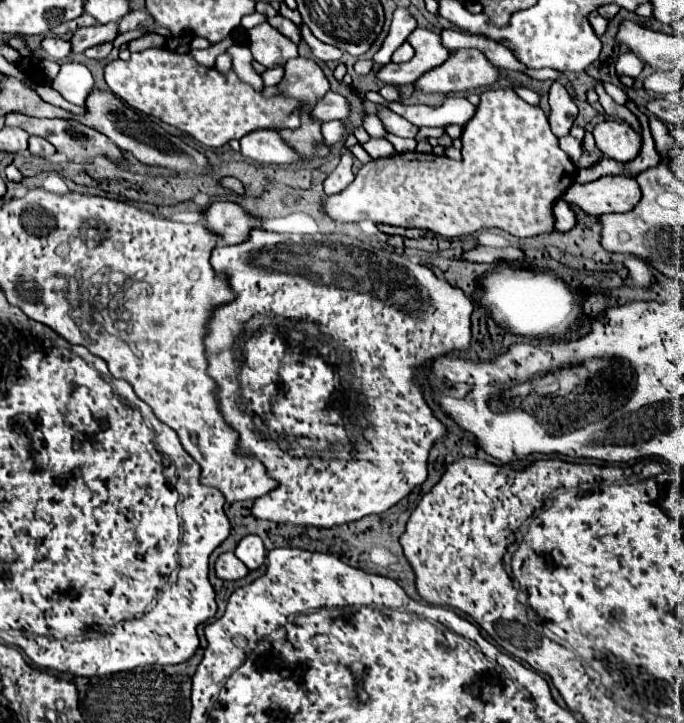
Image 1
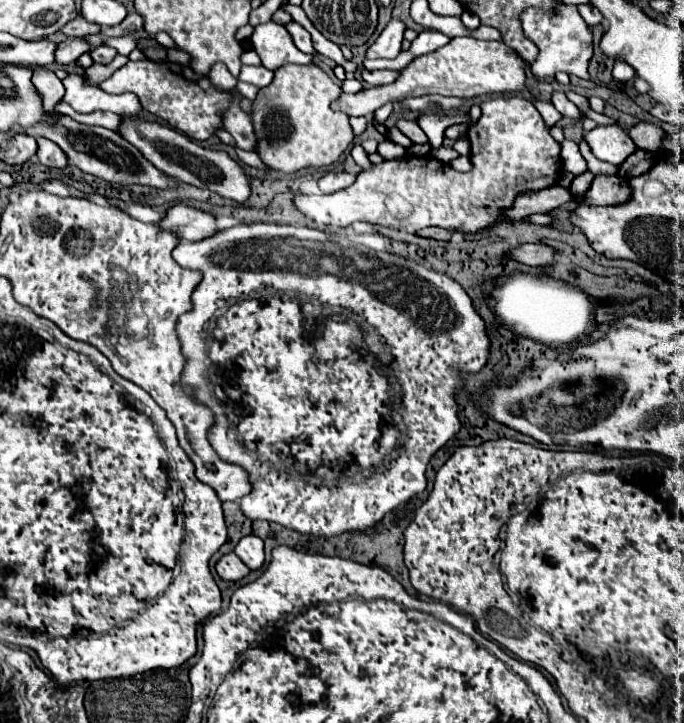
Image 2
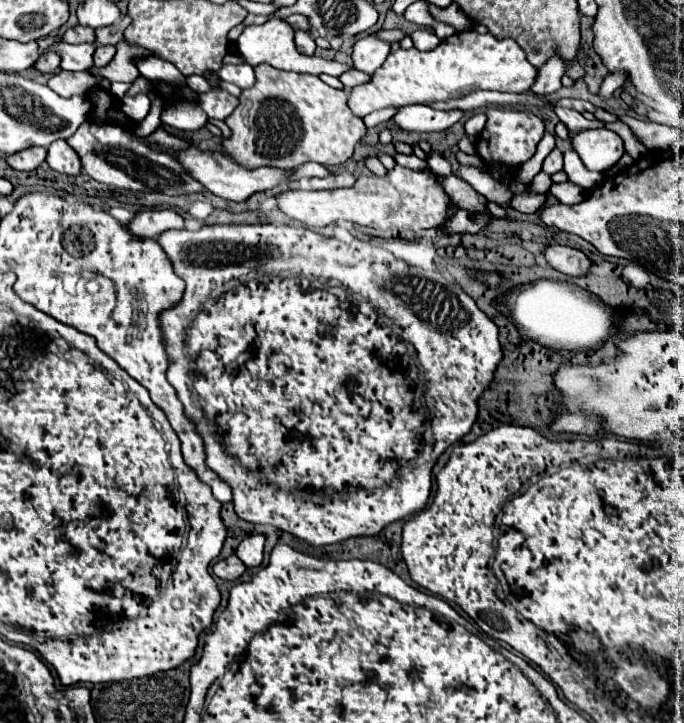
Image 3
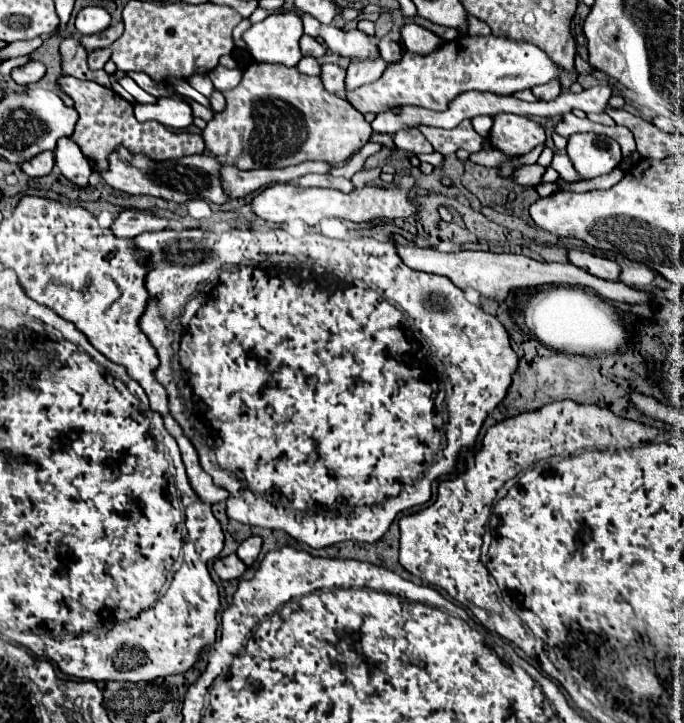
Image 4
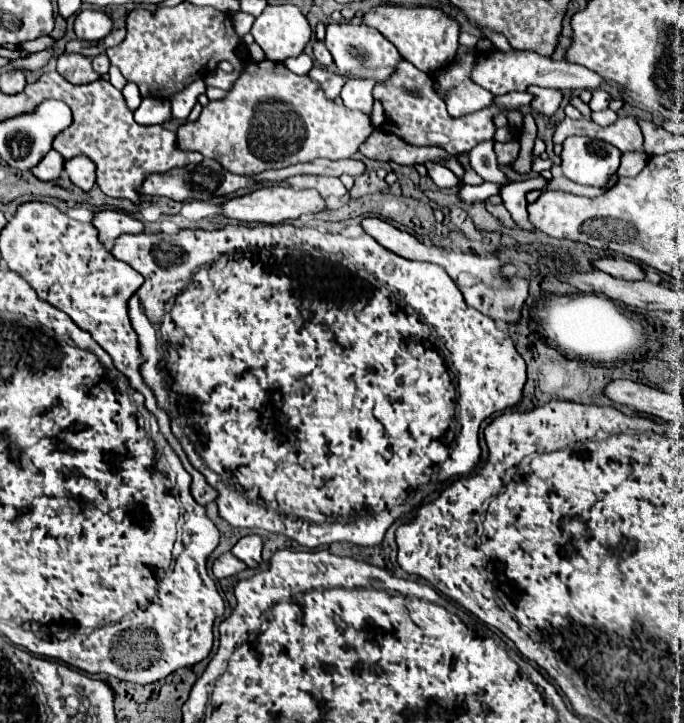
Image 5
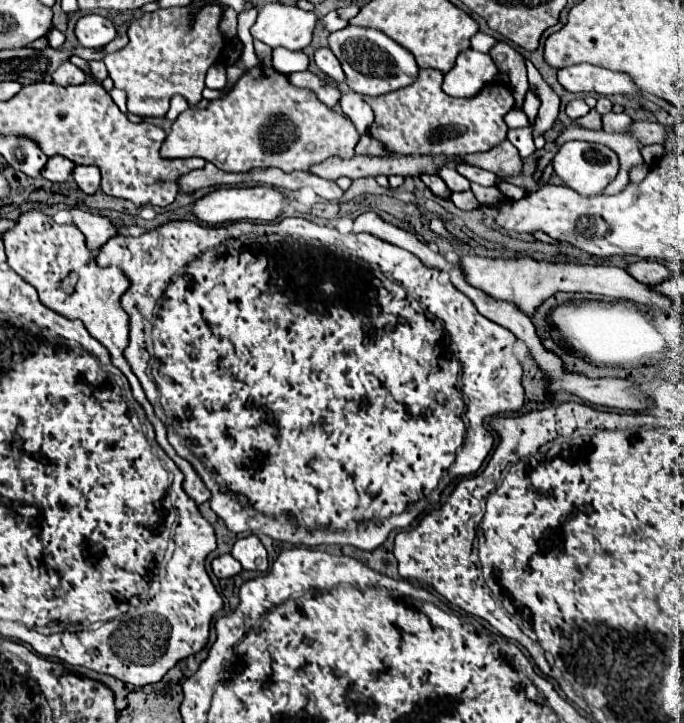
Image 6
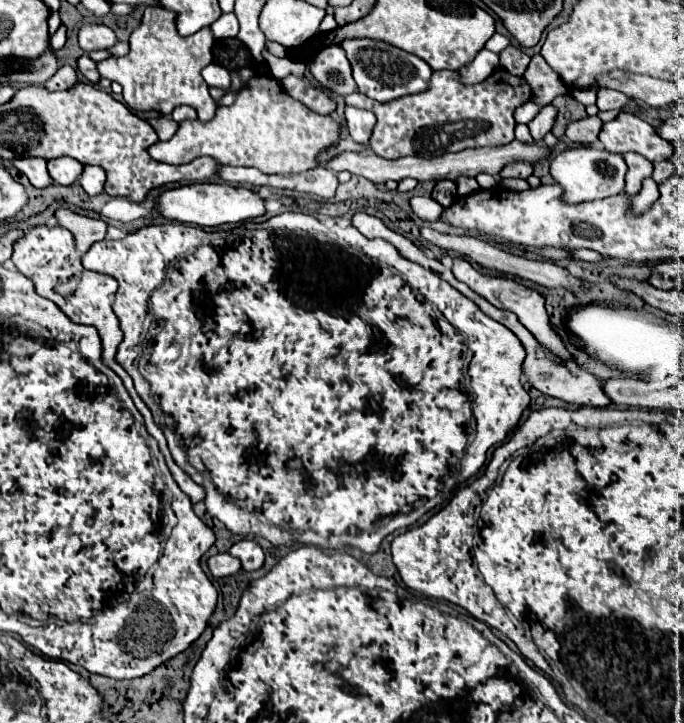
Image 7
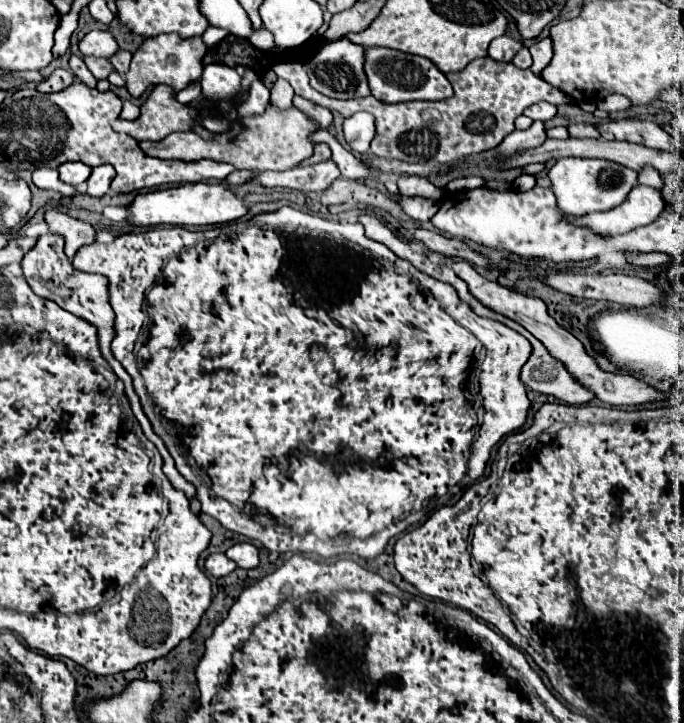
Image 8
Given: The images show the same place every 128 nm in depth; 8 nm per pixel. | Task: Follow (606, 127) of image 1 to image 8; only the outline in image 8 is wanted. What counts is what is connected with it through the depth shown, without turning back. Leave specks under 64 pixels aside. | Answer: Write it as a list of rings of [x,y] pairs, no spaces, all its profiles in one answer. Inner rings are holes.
[[[560,158],[548,172],[552,180],[552,192],[556,194],[558,206],[562,212],[570,216],[584,216],[598,210],[614,208],[628,196],[628,192],[636,186],[638,172],[626,168],[622,164],[600,160],[600,158]]]

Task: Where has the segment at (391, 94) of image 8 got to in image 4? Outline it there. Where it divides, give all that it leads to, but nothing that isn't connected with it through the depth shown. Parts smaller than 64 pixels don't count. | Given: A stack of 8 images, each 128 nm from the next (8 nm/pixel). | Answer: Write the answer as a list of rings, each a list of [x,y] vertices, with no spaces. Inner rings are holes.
[[[302,14],[300,16],[302,24],[304,24],[304,34],[310,34],[314,38],[324,38],[324,44],[336,52],[336,54],[342,54],[342,56],[358,56],[358,58],[366,58],[366,56],[378,56],[378,46],[376,46],[376,40],[362,34],[360,30],[350,30],[350,32],[344,32],[344,30],[338,30],[336,26],[326,26],[322,22],[318,22],[314,16],[310,14]]]

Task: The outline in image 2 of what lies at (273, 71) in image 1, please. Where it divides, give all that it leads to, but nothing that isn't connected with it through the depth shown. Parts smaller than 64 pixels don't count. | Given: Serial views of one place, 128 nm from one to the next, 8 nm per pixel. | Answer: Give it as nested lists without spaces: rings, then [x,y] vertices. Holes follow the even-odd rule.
[[[244,66],[240,72],[240,80],[256,84],[260,88],[268,86],[272,82],[272,78],[274,78],[274,72],[264,68],[264,66]]]

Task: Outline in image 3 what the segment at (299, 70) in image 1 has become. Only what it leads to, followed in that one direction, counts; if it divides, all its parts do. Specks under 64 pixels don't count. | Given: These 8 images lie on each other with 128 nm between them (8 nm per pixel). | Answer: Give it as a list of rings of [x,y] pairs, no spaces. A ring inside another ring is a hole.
[[[260,64],[256,78],[256,84],[242,92],[238,108],[226,120],[232,138],[224,140],[224,150],[238,164],[282,170],[296,168],[304,162],[338,166],[352,156],[354,146],[366,136],[362,118],[354,116],[346,104],[346,92],[324,84],[318,76],[284,72]]]

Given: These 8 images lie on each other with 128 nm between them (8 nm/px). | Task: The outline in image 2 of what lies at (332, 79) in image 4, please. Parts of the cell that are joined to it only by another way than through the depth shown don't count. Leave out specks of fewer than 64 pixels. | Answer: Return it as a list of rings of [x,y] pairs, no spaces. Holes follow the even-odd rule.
[[[362,70],[362,80],[366,86],[384,86],[394,82],[398,76],[400,76],[398,70],[374,70],[374,72]]]

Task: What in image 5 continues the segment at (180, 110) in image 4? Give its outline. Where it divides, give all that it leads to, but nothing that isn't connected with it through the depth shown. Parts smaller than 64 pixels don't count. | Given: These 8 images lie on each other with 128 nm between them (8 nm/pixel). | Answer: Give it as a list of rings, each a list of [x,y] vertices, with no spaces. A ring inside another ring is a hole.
[[[154,96],[144,98],[144,100],[142,100],[142,104],[140,104],[140,108],[134,112],[134,120],[136,120],[138,124],[144,124],[144,126],[164,124],[164,122],[172,120],[170,100],[154,98]]]

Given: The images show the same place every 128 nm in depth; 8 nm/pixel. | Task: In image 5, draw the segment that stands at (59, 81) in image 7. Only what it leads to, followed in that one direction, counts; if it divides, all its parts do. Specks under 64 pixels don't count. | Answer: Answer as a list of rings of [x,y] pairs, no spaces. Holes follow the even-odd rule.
[[[76,52],[58,56],[58,72],[72,84],[88,84],[100,80],[100,76],[92,70],[90,58]]]

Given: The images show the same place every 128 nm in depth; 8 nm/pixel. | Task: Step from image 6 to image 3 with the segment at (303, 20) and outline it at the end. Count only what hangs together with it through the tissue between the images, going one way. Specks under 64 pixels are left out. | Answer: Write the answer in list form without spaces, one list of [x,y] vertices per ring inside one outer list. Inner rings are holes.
[[[274,17],[268,20],[268,24],[248,26],[242,32],[242,36],[238,38],[238,50],[250,66],[260,66],[266,62],[280,70],[294,70],[294,72],[308,72],[308,74],[322,74],[324,66],[326,66],[326,62],[318,56],[300,54],[294,44],[292,26],[288,26],[284,20]]]

